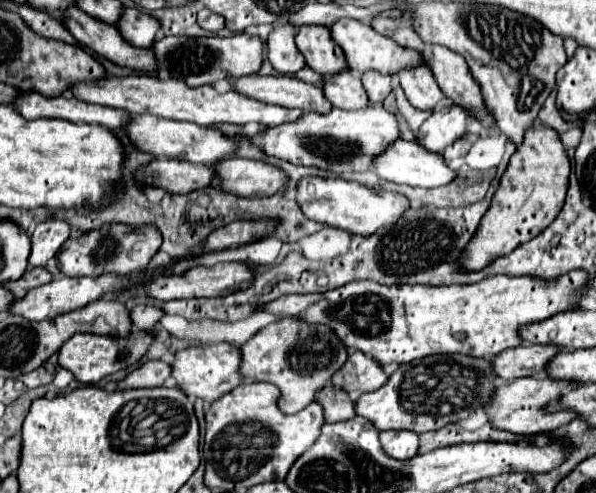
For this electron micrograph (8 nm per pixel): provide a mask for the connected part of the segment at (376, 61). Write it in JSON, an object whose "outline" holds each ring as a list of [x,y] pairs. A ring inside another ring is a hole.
{"outline":[[[341,18],[329,30],[331,30],[333,42],[343,48],[351,70],[365,72],[365,70],[371,68],[371,70],[377,70],[377,72],[383,72],[383,74],[395,74],[401,68],[423,64],[421,56],[415,50],[397,46],[391,38],[377,34],[367,22],[359,22],[359,20],[353,20],[353,18]]]}

